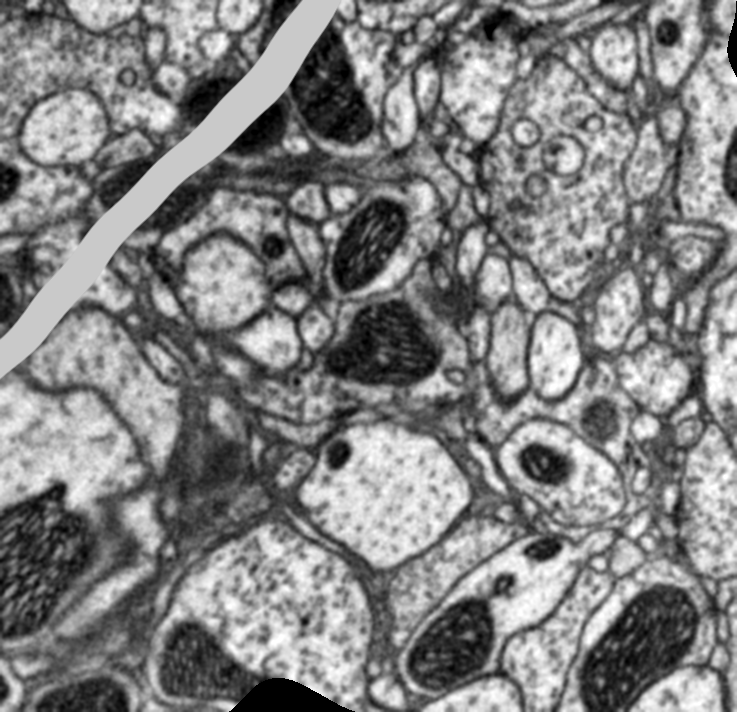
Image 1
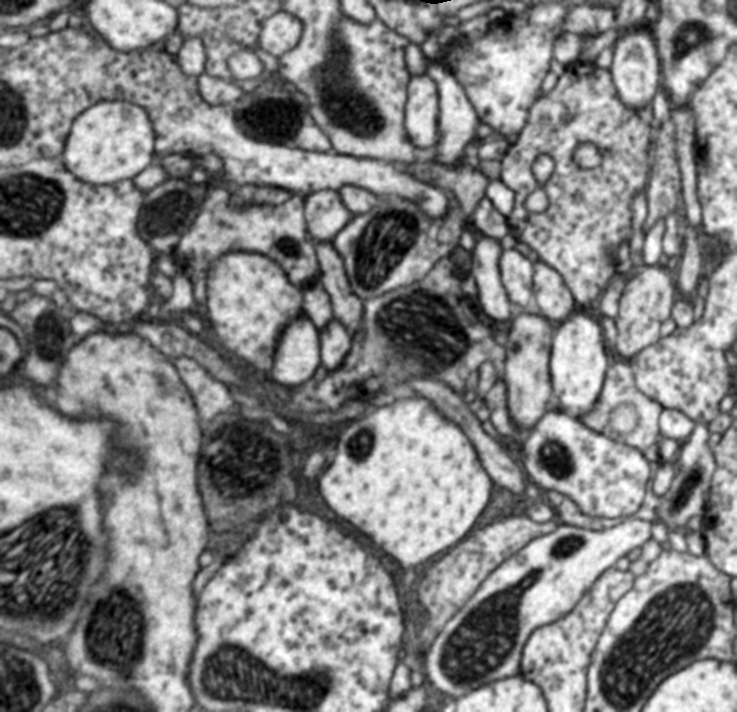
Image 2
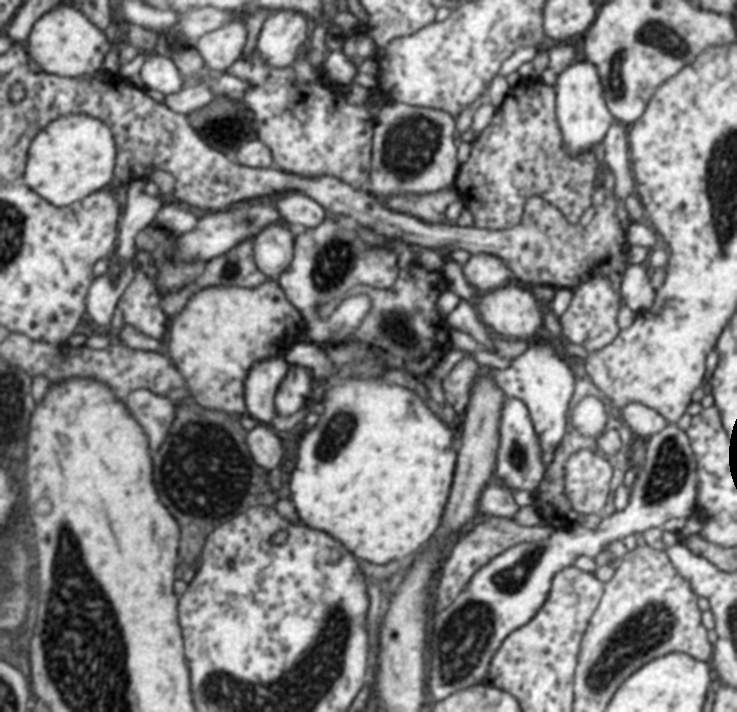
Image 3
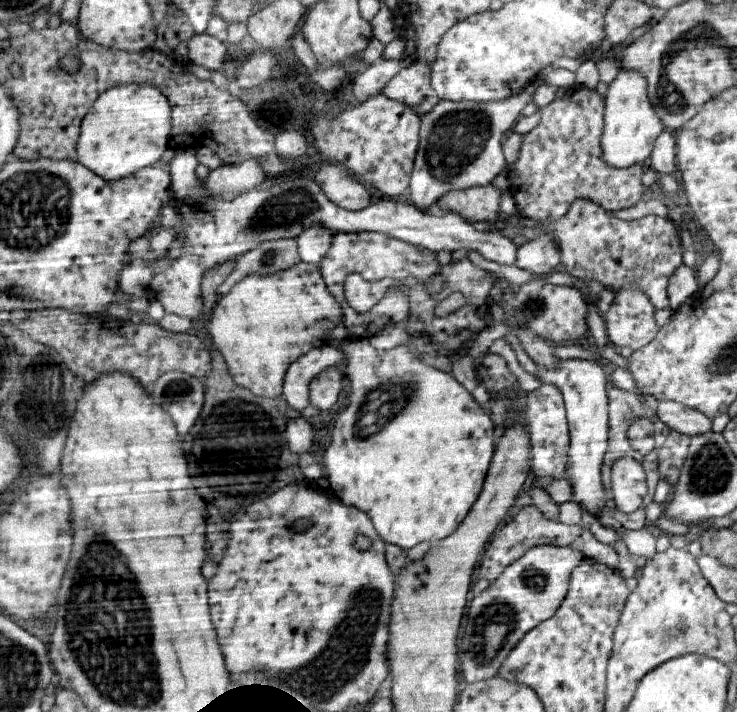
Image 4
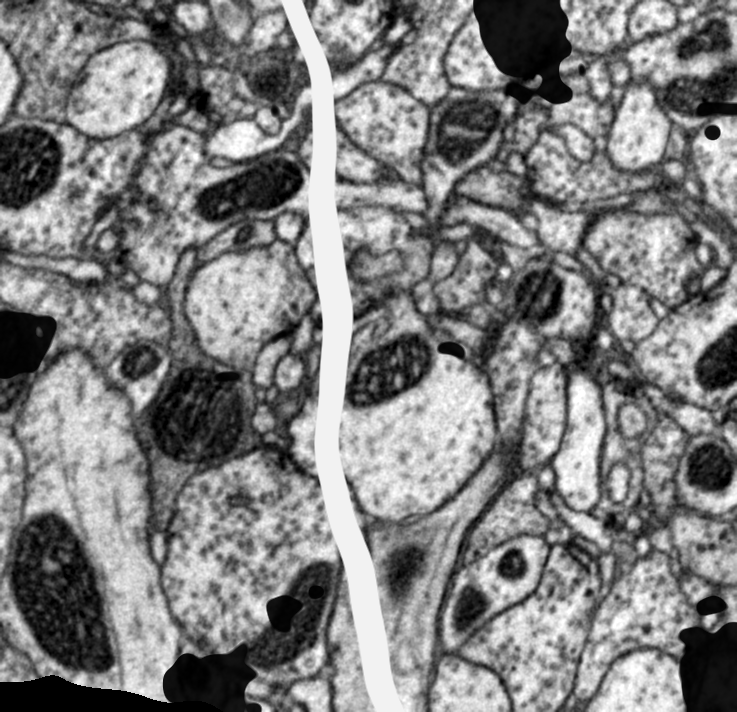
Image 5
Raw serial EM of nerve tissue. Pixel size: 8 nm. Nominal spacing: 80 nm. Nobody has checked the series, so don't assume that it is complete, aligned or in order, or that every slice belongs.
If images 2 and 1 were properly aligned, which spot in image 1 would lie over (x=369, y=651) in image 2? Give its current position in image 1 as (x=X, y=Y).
(x=340, y=648)

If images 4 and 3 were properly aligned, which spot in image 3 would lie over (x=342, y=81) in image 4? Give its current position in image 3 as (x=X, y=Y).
(x=291, y=95)

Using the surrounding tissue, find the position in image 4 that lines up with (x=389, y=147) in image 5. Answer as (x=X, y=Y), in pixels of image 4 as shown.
(x=380, y=171)

